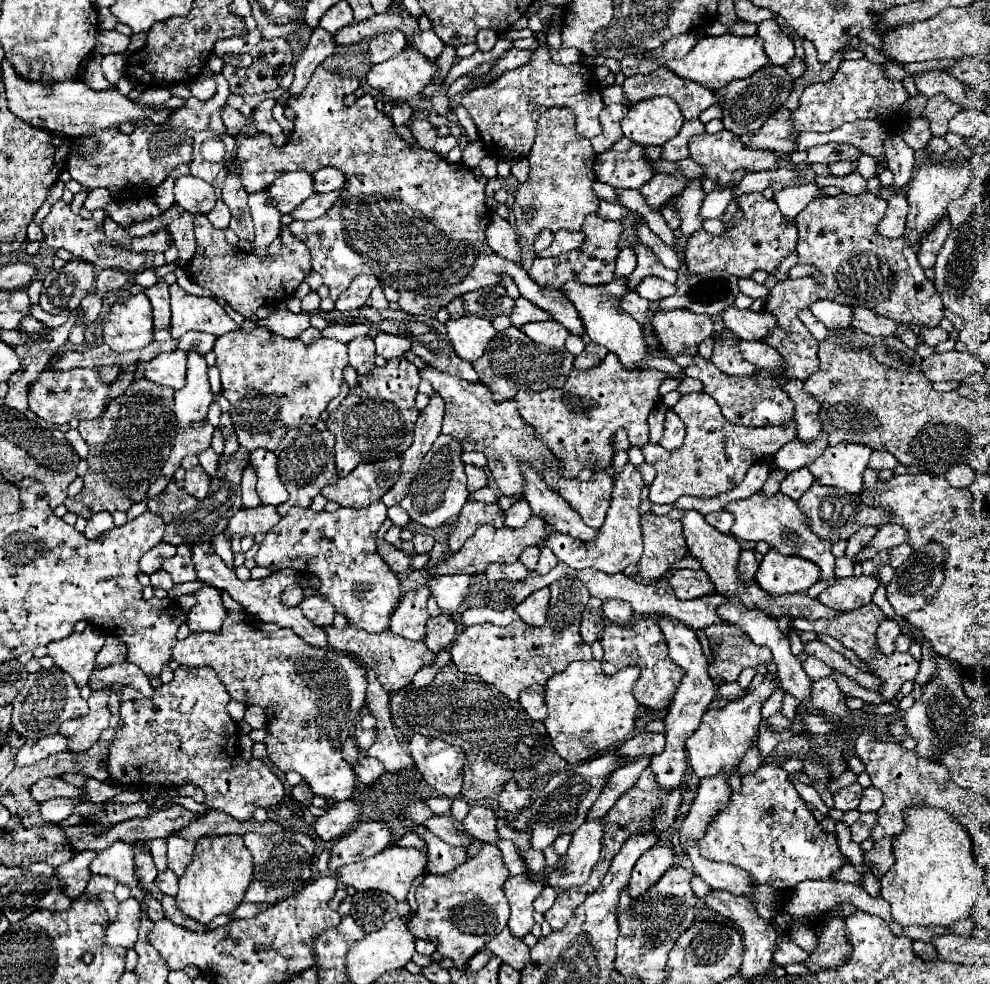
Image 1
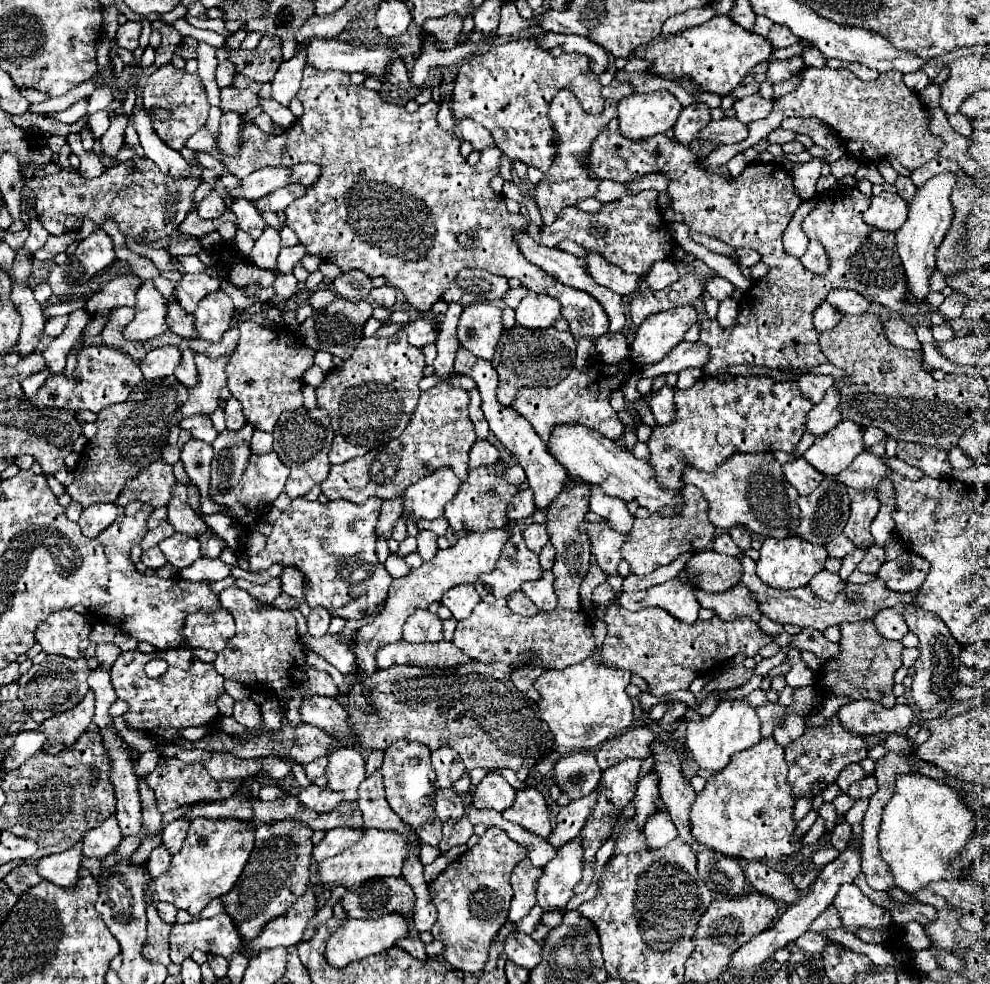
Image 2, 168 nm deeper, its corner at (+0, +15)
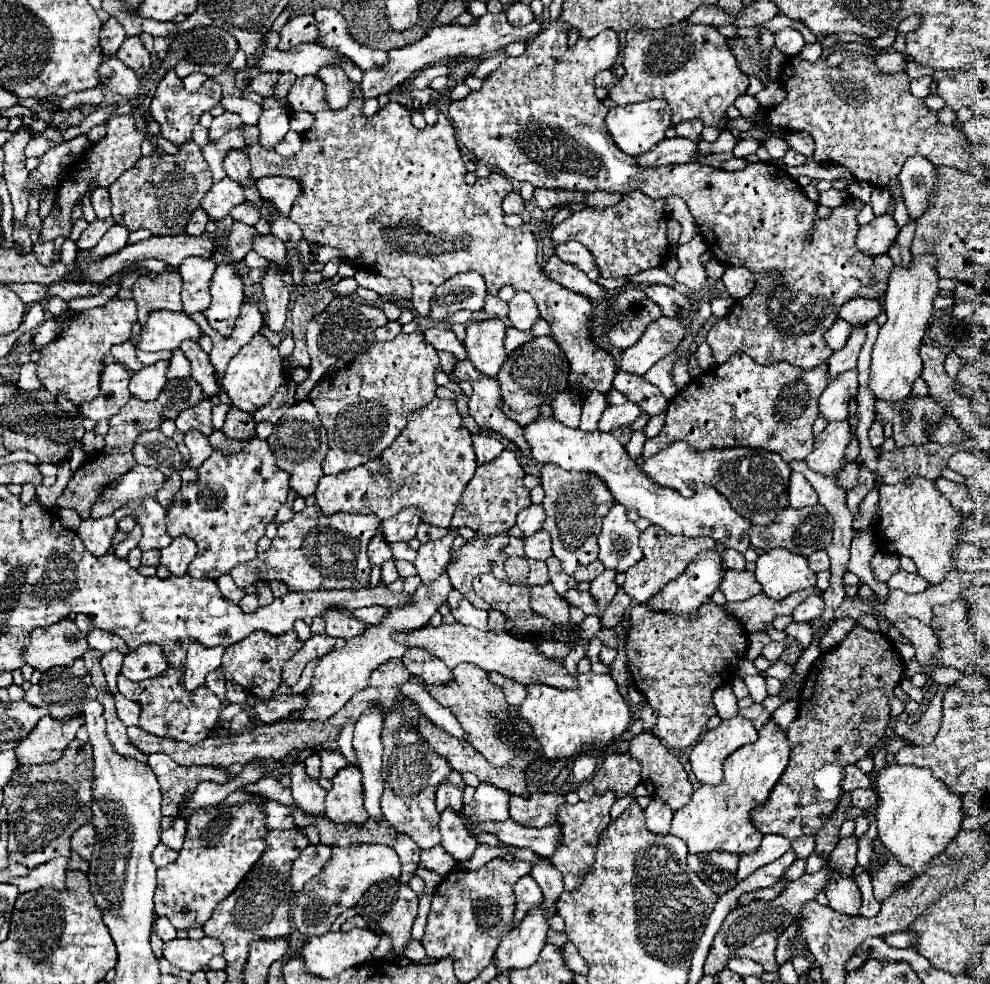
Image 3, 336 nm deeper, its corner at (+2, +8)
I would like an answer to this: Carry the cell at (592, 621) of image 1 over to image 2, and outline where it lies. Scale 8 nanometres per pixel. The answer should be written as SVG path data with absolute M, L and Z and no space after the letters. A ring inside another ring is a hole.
M590 565L586 577L584 577L582 585L580 585L582 603L590 603L590 595L592 595L592 591L594 591L600 583L604 583L604 581L606 581L606 575L602 573L602 569L600 569L598 565Z

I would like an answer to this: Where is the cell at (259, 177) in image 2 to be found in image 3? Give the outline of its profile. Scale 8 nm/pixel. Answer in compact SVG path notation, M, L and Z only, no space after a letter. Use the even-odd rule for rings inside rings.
M224 178L220 182L216 182L208 194L204 196L202 200L202 208L208 212L210 218L214 220L220 220L224 216L228 216L228 212L238 206L238 204L244 204L246 202L246 194L244 194L244 188L242 184L238 184L236 180L232 178Z

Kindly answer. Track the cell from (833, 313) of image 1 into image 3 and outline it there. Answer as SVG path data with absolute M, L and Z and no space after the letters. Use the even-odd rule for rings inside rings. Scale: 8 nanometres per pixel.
M852 298L838 312L838 316L850 322L852 326L866 324L868 320L872 320L872 316L878 316L878 314L880 314L880 302L868 300L868 298Z

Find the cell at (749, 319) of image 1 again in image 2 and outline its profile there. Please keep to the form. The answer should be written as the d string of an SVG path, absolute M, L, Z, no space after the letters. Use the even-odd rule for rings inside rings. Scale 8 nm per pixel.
M712 277L710 281L706 281L706 291L714 297L714 299L718 299L718 301L724 301L726 297L730 297L730 293L734 291L734 285L730 283L730 281L726 281L726 279L722 279L722 277Z

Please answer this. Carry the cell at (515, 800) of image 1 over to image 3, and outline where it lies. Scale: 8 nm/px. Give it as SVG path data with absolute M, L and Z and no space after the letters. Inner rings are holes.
M482 782L476 788L474 800L462 808L462 814L472 822L486 822L486 820L508 820L508 800L510 792L494 788L492 784Z

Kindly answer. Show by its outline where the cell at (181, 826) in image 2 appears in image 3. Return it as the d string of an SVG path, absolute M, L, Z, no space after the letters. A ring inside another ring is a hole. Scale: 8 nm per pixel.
M176 816L174 822L172 822L172 826L162 832L162 842L168 848L172 848L172 850L178 852L182 848L182 844L184 844L184 836L186 836L186 820L180 818L180 816Z

